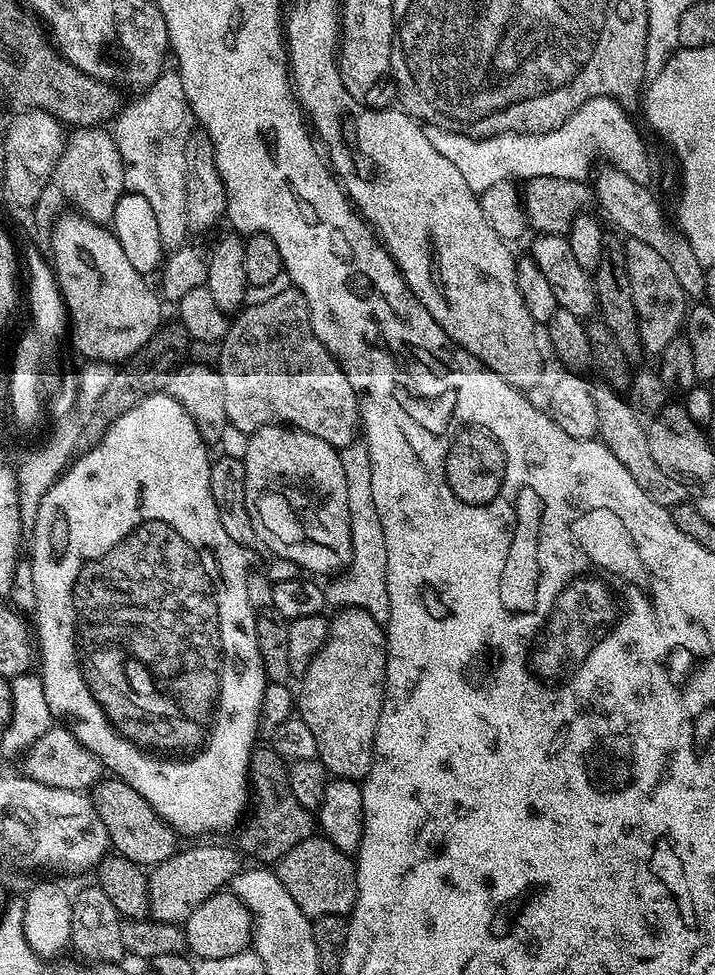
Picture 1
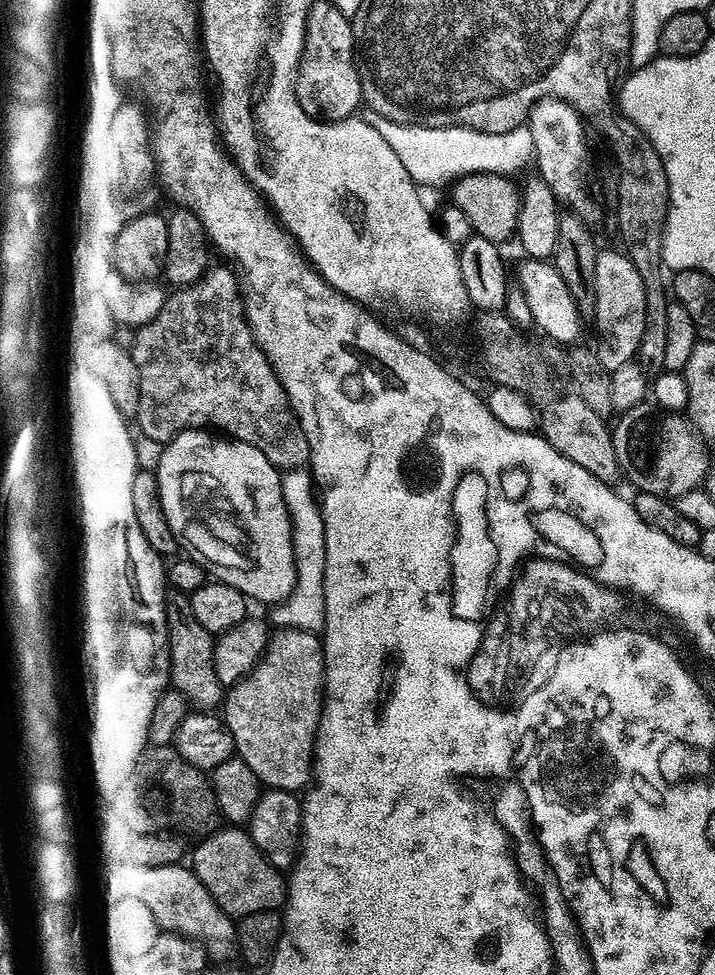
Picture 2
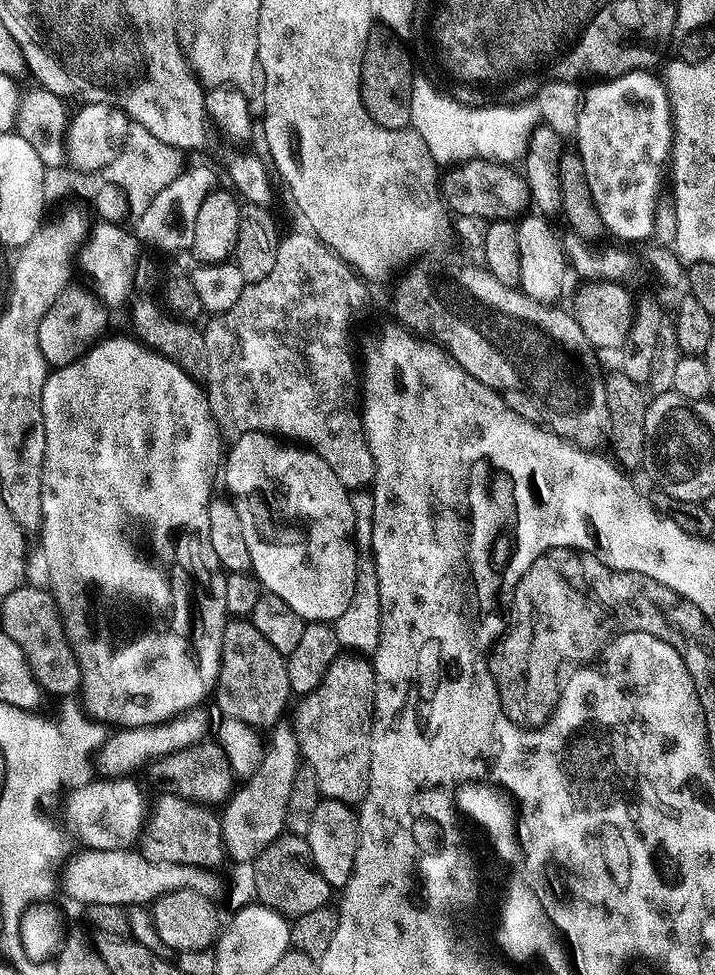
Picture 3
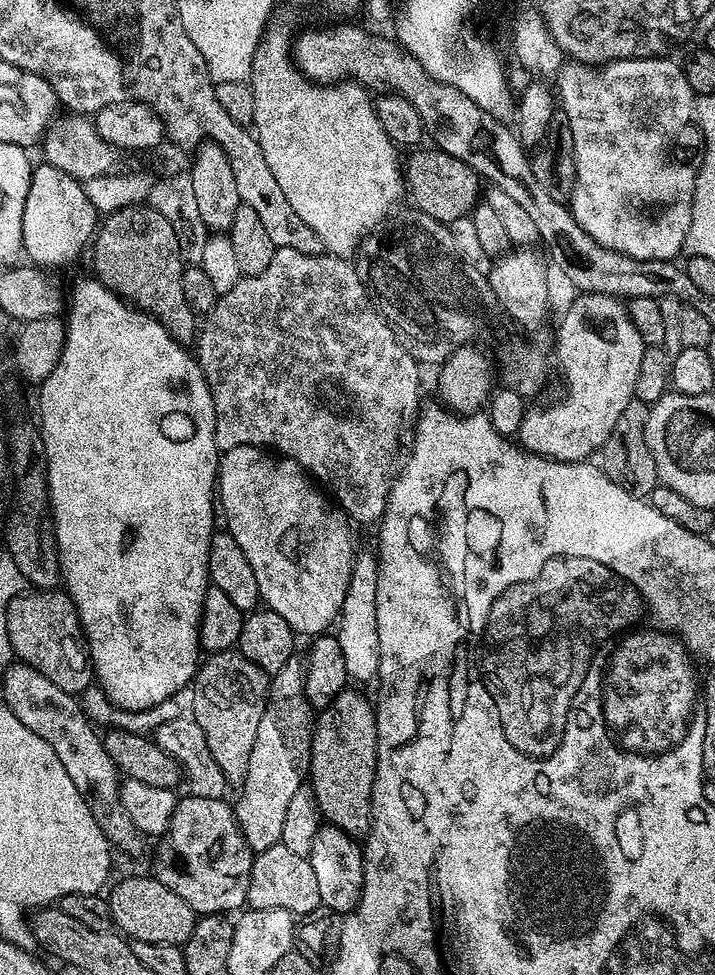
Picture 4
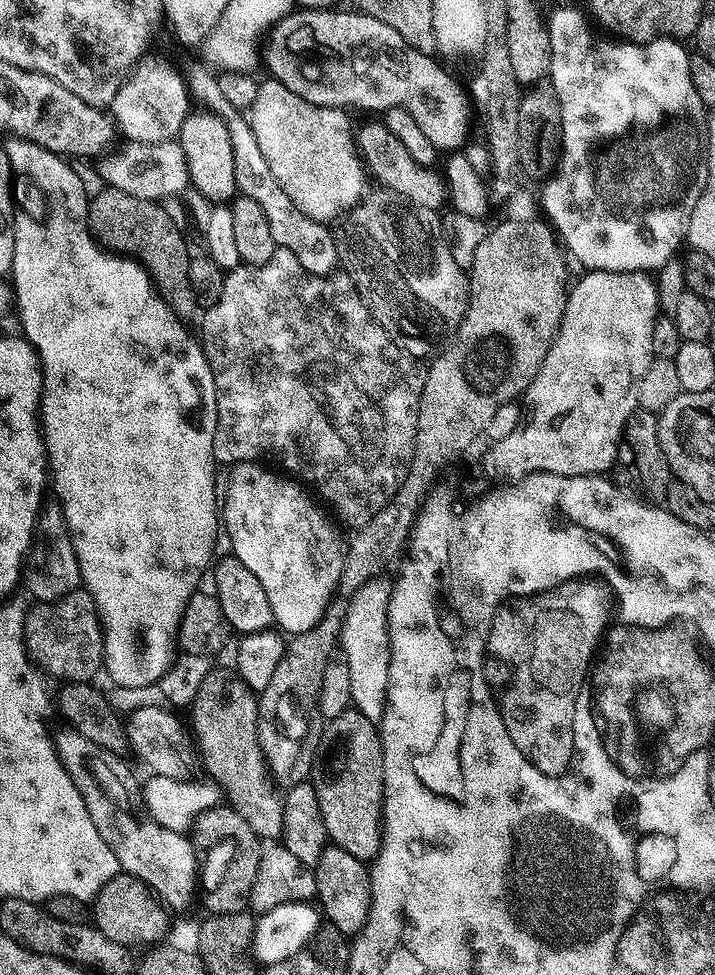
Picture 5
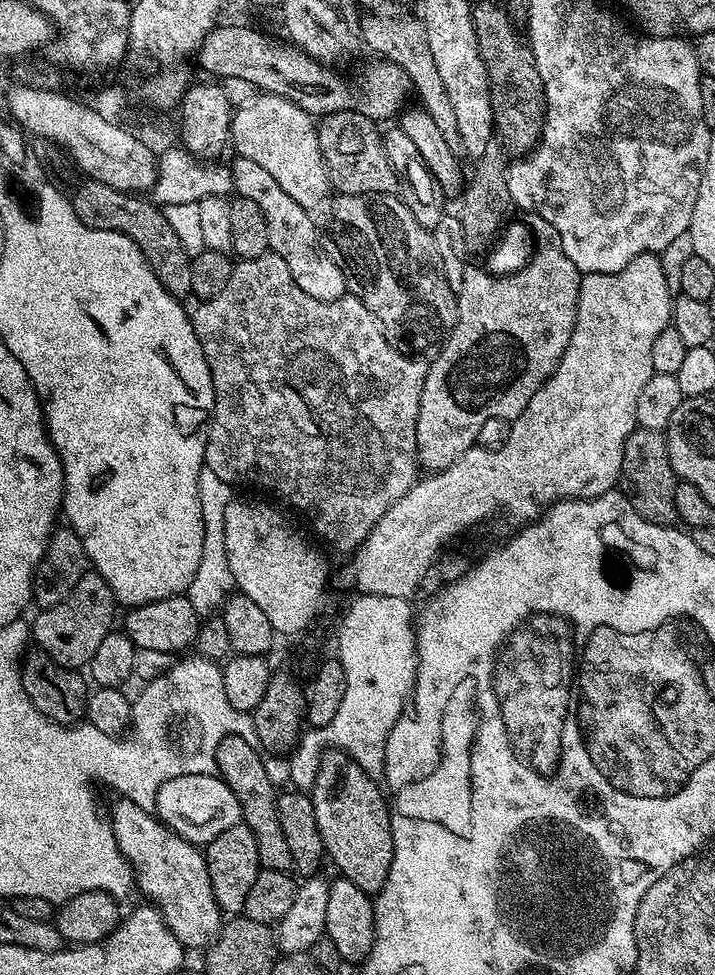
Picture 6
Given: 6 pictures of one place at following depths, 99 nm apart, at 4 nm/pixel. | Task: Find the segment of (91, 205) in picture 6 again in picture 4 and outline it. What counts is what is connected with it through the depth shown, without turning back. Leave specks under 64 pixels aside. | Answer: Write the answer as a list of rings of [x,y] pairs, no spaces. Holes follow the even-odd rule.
[[[139,204],[121,208],[109,213],[103,220],[98,234],[93,237],[95,279],[115,292],[121,299],[151,316],[161,324],[167,335],[179,345],[191,345],[198,334],[198,318],[188,306],[182,289],[182,276],[186,261],[178,246],[178,238],[170,222],[148,204]]]

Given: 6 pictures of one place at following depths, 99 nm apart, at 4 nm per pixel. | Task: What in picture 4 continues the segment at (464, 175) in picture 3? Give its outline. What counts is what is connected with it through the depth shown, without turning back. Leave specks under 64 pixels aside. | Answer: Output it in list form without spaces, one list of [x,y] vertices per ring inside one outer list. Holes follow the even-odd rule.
[[[439,150],[416,152],[406,160],[406,192],[417,209],[430,218],[450,225],[455,219],[468,216],[482,196],[481,177],[469,164]]]

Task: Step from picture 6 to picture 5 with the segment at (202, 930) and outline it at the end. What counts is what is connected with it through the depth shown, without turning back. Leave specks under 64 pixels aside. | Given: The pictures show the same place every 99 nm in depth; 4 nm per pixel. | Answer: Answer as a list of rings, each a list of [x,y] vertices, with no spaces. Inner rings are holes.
[[[64,726],[60,733],[55,733],[54,743],[64,769],[72,775],[80,800],[86,802],[86,814],[90,814],[90,822],[94,822],[98,834],[102,834],[102,842],[106,842],[106,846],[114,850],[120,872],[144,883],[152,891],[152,895],[173,913],[186,911],[196,892],[198,854],[193,841],[185,833],[161,828],[151,818],[139,820],[135,810],[128,805],[128,792],[124,789],[123,782],[103,760],[105,757],[96,745],[82,734]]]

